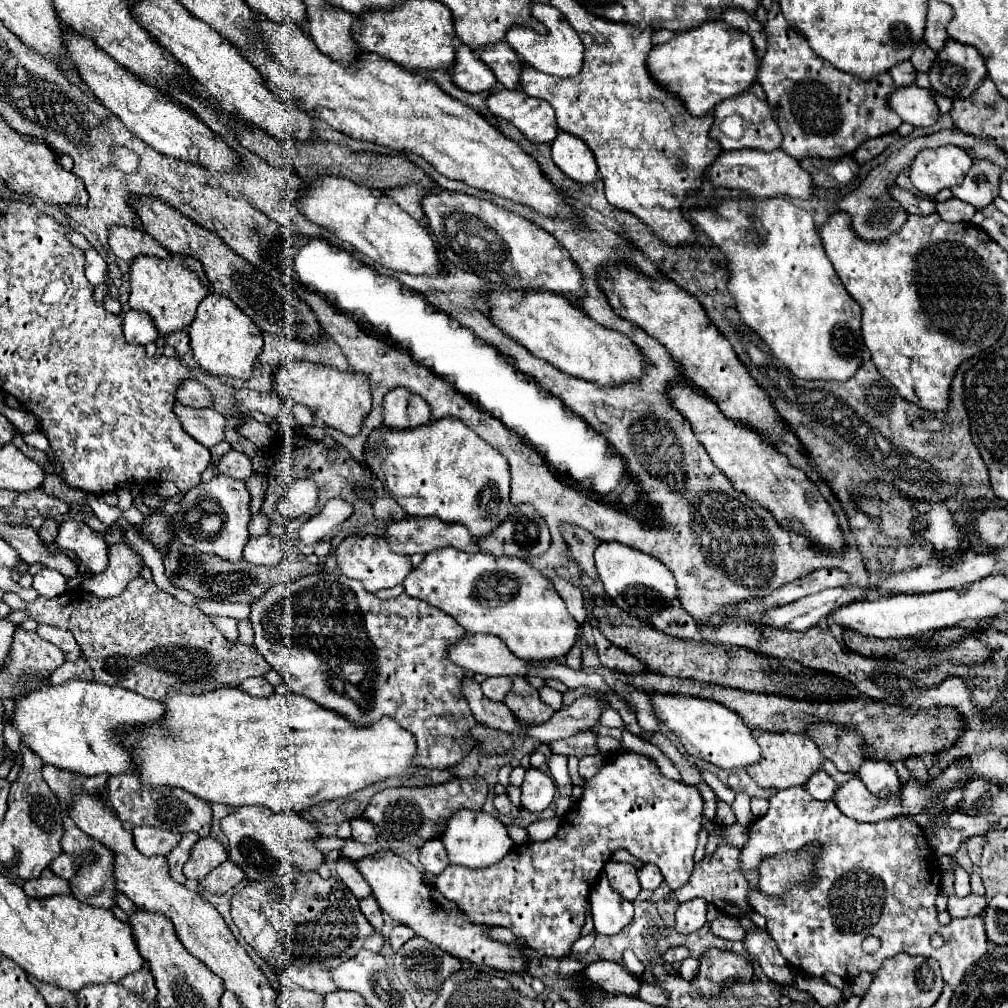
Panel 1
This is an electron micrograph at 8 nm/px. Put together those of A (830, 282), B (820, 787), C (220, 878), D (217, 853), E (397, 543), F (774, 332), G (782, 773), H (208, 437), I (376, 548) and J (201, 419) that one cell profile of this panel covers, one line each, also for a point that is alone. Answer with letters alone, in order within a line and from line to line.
A F
B
C
D
E
G
H J
I

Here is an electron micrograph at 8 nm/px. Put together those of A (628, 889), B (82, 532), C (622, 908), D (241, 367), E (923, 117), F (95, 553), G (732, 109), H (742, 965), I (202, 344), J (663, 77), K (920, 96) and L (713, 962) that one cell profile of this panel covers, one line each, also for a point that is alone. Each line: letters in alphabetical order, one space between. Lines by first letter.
A
B F
C
D I
E K
G
H L
J

